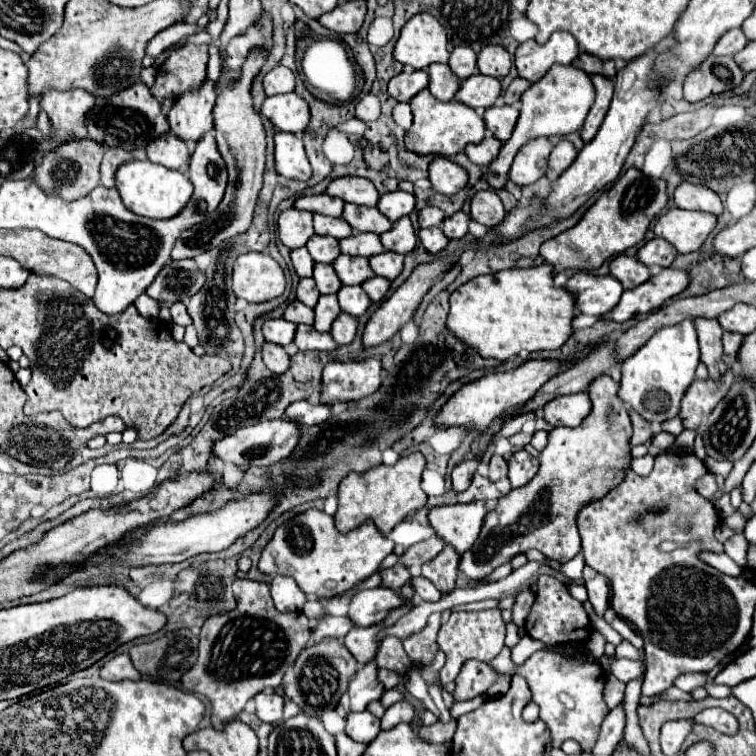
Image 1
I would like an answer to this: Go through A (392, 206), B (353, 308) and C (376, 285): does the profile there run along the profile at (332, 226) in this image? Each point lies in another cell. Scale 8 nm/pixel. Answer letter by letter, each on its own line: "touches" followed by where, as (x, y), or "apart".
A: apart
B: apart
C: apart

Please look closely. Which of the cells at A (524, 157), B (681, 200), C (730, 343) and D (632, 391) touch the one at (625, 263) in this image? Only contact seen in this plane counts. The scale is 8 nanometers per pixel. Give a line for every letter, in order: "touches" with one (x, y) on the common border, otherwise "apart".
A: apart
B: apart
C: apart
D: apart

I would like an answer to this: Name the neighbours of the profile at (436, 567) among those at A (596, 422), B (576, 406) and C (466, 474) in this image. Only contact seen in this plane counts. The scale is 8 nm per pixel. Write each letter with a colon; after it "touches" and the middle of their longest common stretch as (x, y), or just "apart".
A: touches (458, 563)
B: apart
C: apart

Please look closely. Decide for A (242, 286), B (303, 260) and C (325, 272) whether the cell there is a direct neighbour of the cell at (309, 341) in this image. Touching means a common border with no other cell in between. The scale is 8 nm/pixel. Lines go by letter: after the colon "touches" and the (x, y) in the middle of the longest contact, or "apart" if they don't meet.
A: apart
B: apart
C: apart

